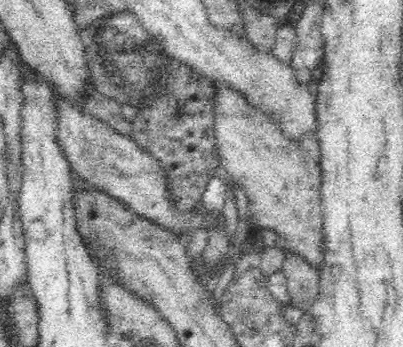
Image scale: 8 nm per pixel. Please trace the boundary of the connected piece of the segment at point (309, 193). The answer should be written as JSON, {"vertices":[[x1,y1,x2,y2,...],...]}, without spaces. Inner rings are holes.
{"vertices":[[214,89,216,94,214,134,219,151,219,164,226,169,232,181,238,184,248,196,250,225,255,229,273,229,280,236,282,244,299,255,315,273,320,276,325,264,327,250,325,213,322,193,325,184,323,153,315,139,307,139,303,148,296,148,265,117,261,111,250,107,235,91]]}

